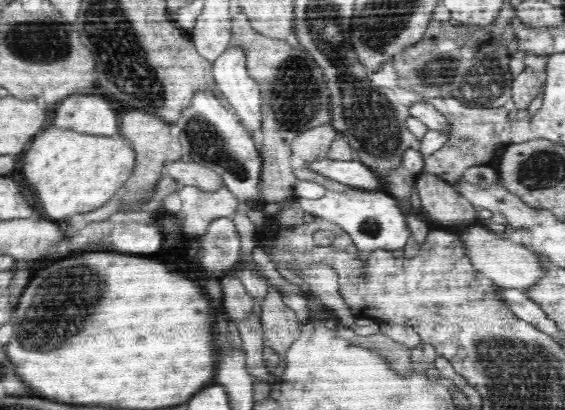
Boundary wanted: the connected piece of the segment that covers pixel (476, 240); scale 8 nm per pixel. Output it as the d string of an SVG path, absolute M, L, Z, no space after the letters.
M472 226L464 233L456 235L460 236L464 242L466 253L469 253L470 263L478 271L486 273L488 278L502 288L528 289L528 287L534 287L546 275L546 270L540 266L536 253L529 246L525 246L508 234L497 235L485 226Z

